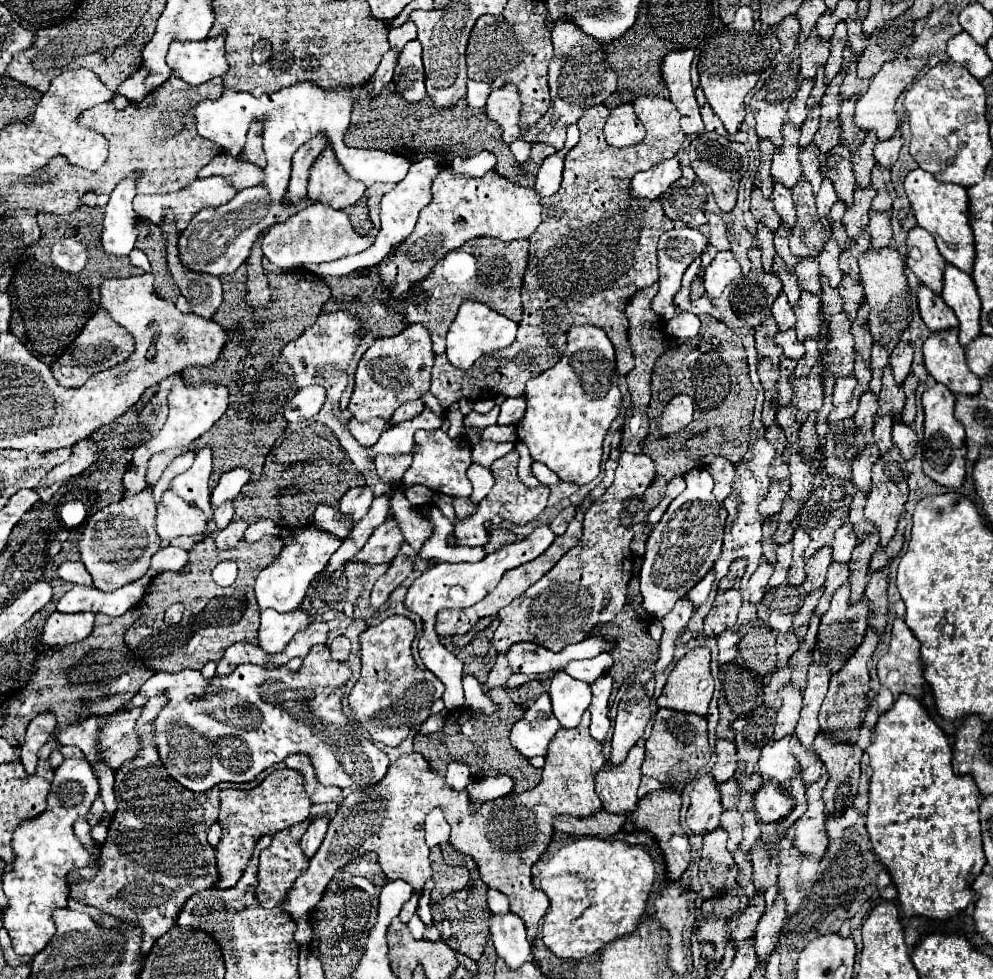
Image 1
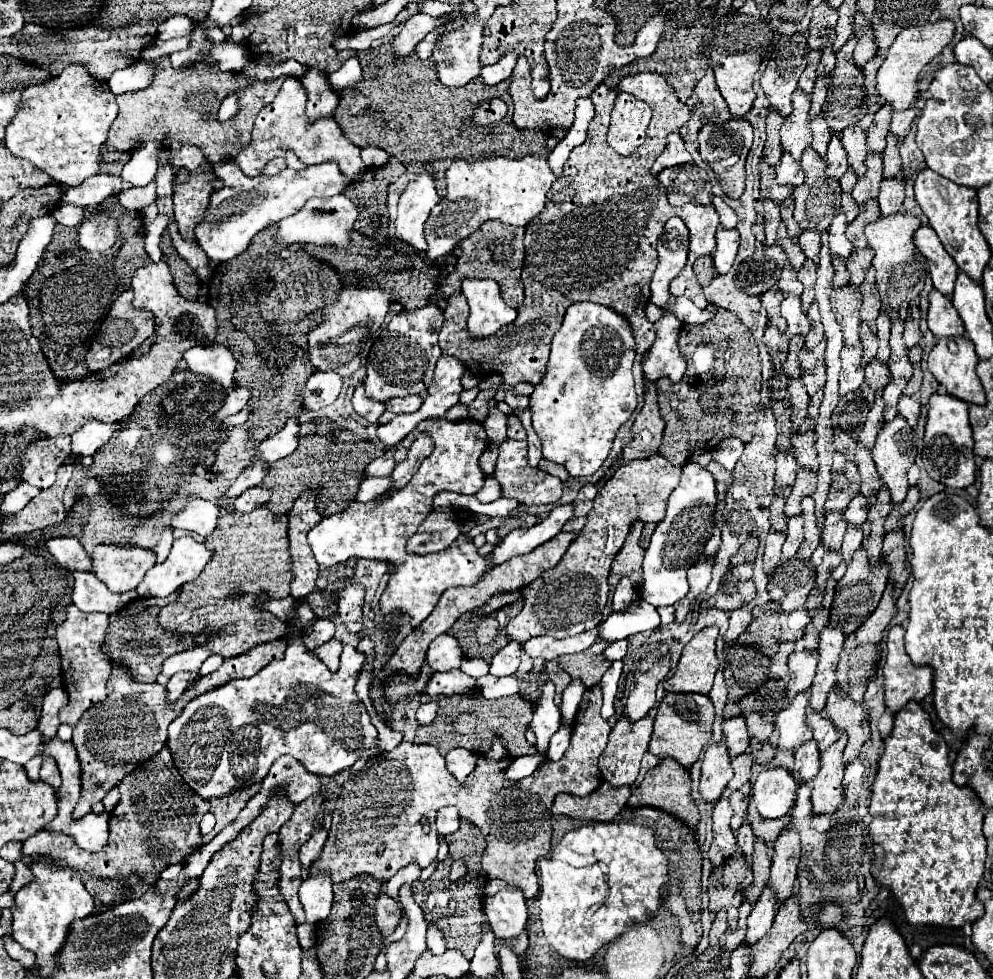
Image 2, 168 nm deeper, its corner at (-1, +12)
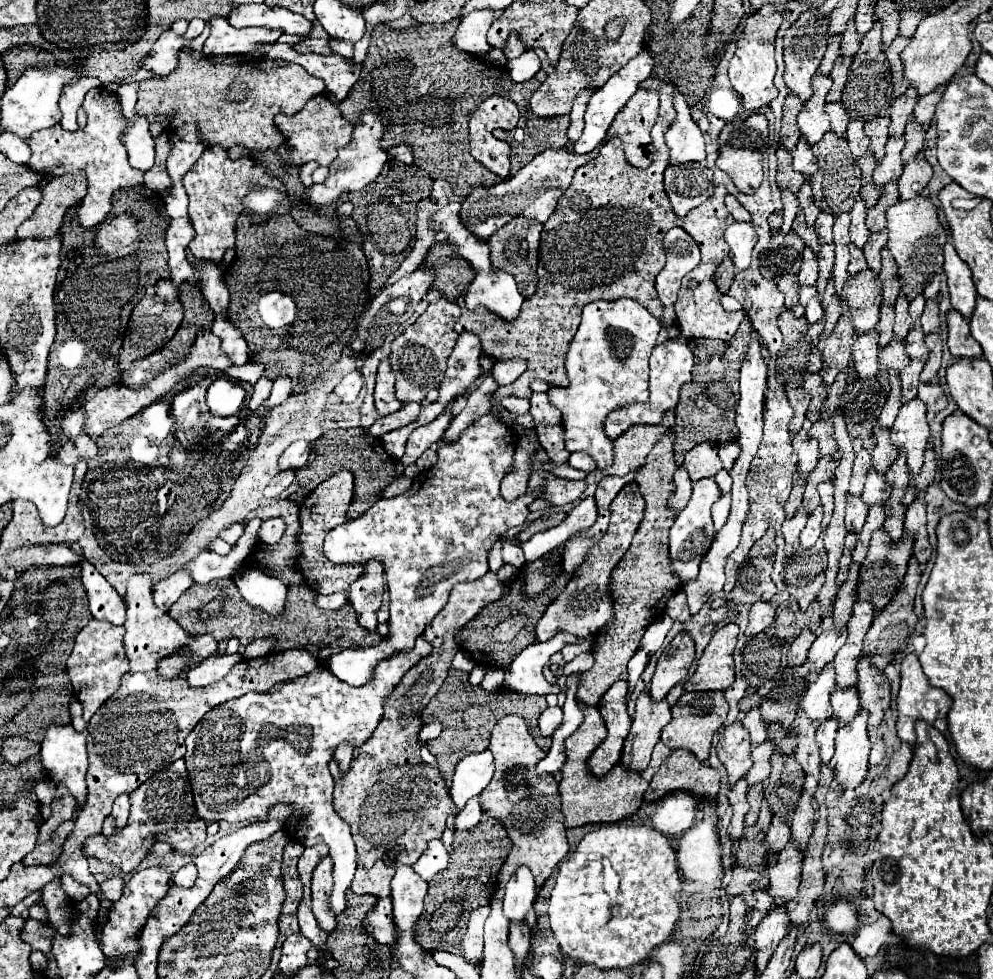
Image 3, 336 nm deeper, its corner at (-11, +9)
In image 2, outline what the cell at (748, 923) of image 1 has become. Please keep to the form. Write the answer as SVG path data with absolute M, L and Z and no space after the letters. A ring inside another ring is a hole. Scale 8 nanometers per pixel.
M761 840L755 842L753 850L753 884L747 888L743 900L749 900L751 904L757 902L761 892L765 890L767 878L769 878L769 866L771 866L771 856L769 856L769 846L763 844Z

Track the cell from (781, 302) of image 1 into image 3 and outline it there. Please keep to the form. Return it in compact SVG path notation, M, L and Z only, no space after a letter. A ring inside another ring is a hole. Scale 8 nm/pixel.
M805 247L805 251L803 251L803 261L801 261L801 271L799 271L799 285L801 285L801 287L805 287L805 285L815 285L817 271L819 271L817 255L815 255L809 247Z

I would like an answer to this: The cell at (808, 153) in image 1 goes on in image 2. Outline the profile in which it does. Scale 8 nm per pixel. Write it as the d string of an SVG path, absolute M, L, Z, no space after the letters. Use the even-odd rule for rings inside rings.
M817 116L817 118L813 118L813 120L809 122L809 128L811 128L811 134L813 134L813 142L811 142L813 150L817 150L819 156L825 156L827 144L829 144L829 140L831 140L831 132L829 132L827 122L825 122L821 116Z

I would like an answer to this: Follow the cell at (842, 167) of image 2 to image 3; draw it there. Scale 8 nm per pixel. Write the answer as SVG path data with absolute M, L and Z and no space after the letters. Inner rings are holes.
M851 121L849 123L847 139L849 139L849 147L851 147L855 157L861 157L869 149L869 141L867 141L867 135L863 131L863 121Z

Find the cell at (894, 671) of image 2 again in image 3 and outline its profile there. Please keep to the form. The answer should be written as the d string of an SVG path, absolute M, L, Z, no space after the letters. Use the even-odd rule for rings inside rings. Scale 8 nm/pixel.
M915 653L907 655L901 663L901 689L897 695L897 711L899 711L899 721L897 721L897 733L901 737L901 741L915 745L915 721L925 721L925 723L935 723L935 719L945 717L949 713L953 705L953 699L943 691L943 689L935 689L929 685L921 663L917 659Z

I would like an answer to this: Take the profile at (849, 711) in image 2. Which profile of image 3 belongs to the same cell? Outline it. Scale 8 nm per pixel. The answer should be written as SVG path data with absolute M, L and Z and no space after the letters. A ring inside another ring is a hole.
M869 657L859 659L857 671L859 671L857 687L859 687L861 707L869 711L869 729L873 729L883 721L883 715L889 709L891 685L885 673L879 671Z

